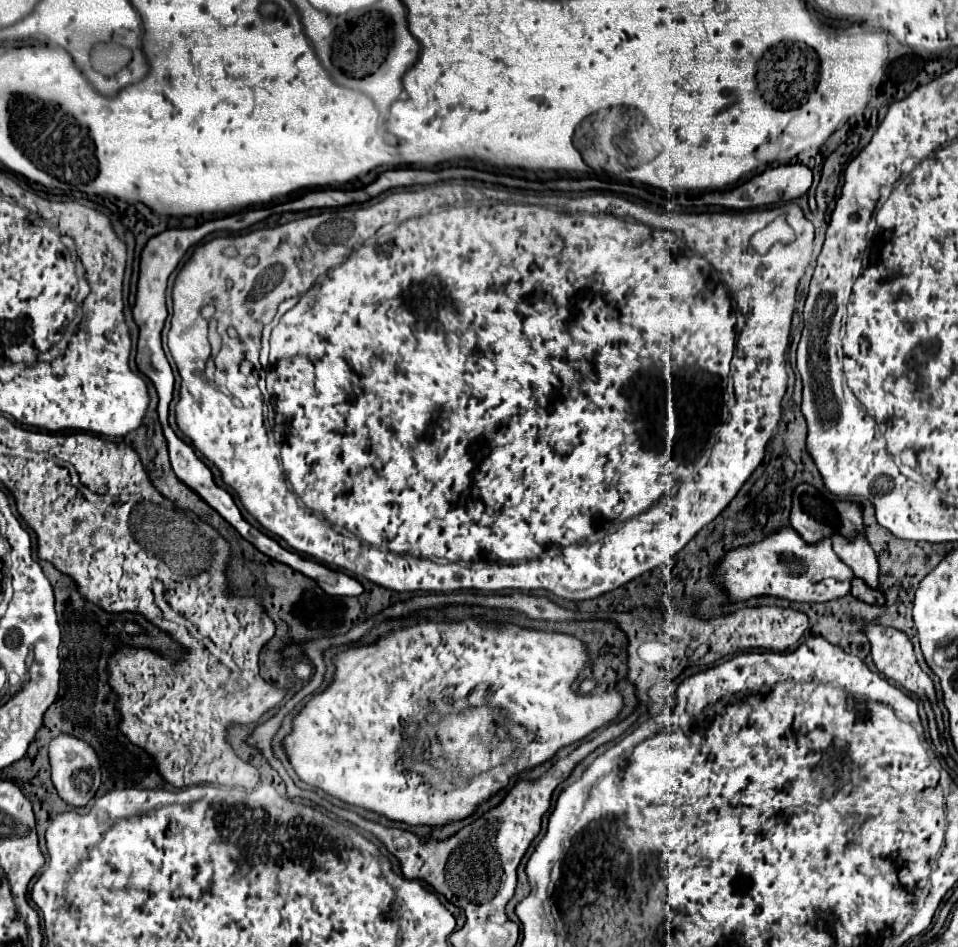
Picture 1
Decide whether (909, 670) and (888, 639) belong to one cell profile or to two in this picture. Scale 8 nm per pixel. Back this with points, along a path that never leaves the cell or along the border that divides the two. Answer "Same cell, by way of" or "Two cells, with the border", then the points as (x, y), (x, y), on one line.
Same cell, by way of (897, 653)

